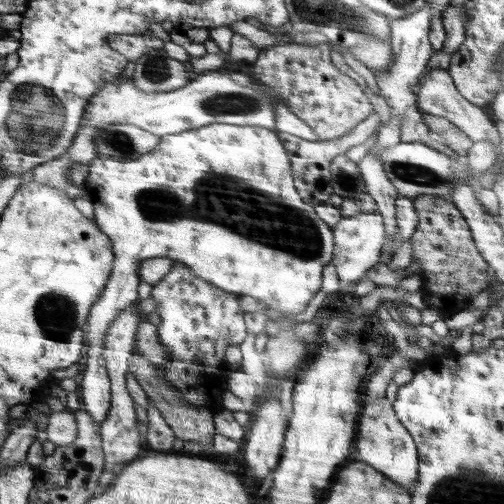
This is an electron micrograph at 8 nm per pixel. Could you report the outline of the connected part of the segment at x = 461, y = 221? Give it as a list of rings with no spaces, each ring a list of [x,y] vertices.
[[[428,195],[415,197],[413,201],[419,224],[410,238],[414,247],[412,263],[422,268],[422,291],[428,308],[436,308],[444,319],[462,309],[466,298],[474,297],[488,286],[488,264],[478,254],[470,225],[454,203]]]

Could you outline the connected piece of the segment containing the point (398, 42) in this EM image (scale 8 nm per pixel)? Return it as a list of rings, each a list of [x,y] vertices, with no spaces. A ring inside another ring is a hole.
[[[428,4],[414,14],[390,21],[390,40],[394,63],[384,73],[374,73],[380,94],[385,97],[387,106],[391,109],[391,118],[386,125],[382,125],[375,141],[378,143],[378,149],[400,143],[400,119],[404,117],[408,107],[416,105],[417,94],[414,94],[413,87],[419,81],[426,64],[436,52],[429,44],[430,26],[432,26],[432,18],[435,15],[438,14],[434,14],[432,5]]]

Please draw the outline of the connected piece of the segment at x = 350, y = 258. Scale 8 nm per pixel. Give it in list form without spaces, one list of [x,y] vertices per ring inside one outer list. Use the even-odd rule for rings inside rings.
[[[378,210],[372,212],[372,216],[358,216],[356,222],[360,220],[358,230],[354,230],[352,224],[354,218],[344,218],[333,227],[332,234],[334,237],[334,256],[332,256],[331,264],[335,267],[340,280],[340,288],[337,291],[341,297],[348,286],[354,285],[354,282],[361,282],[364,274],[374,267],[380,254],[382,254],[382,246],[385,243],[386,230],[384,230],[384,218]],[[354,230],[354,232],[350,232]]]

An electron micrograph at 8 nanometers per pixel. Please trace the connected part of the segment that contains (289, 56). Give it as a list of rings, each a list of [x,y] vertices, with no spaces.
[[[299,41],[261,50],[252,64],[254,78],[280,97],[290,112],[312,128],[320,141],[347,135],[375,111],[366,92],[331,62],[330,53],[328,44],[308,46]]]

